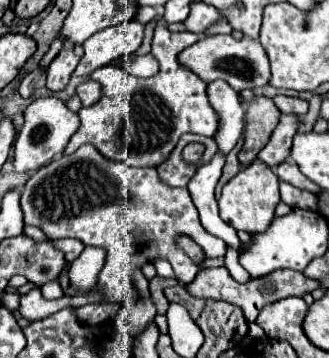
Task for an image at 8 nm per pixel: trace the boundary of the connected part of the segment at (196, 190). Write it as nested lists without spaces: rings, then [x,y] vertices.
[[[215,154],[215,158],[209,162],[209,164],[203,164],[197,174],[191,178],[189,182],[189,192],[191,192],[191,198],[199,210],[199,216],[201,216],[201,224],[203,228],[225,240],[227,246],[239,250],[241,248],[241,242],[237,238],[237,230],[223,222],[219,218],[219,210],[217,210],[217,200],[215,200],[215,186],[219,182],[219,176],[221,176],[221,168],[225,164],[225,158]]]

